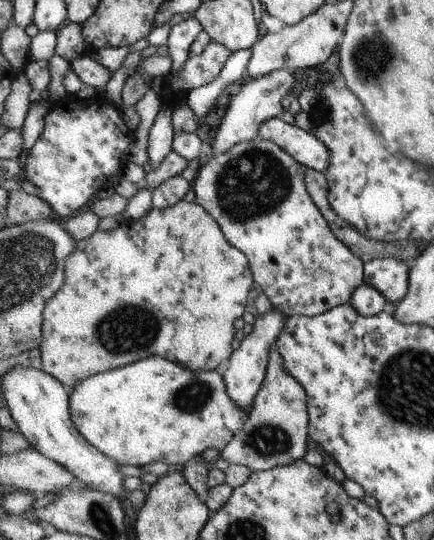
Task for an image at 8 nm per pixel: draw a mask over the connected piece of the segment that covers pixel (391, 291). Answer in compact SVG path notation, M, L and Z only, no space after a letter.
M375 258L364 264L364 284L374 287L391 303L398 304L408 294L409 267L395 258Z

